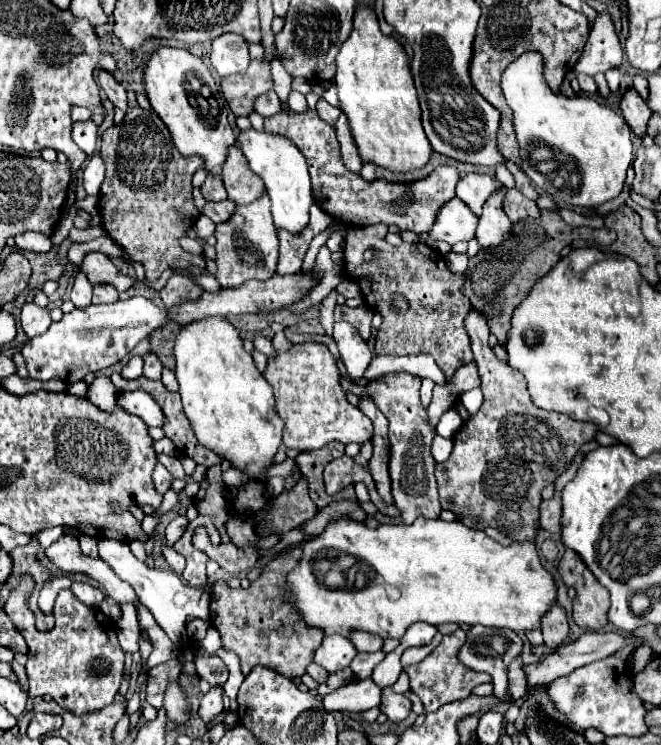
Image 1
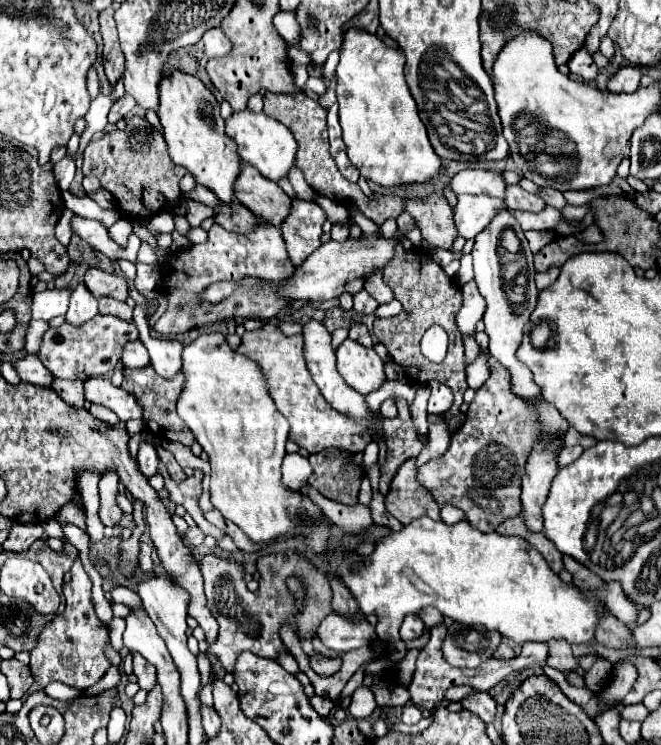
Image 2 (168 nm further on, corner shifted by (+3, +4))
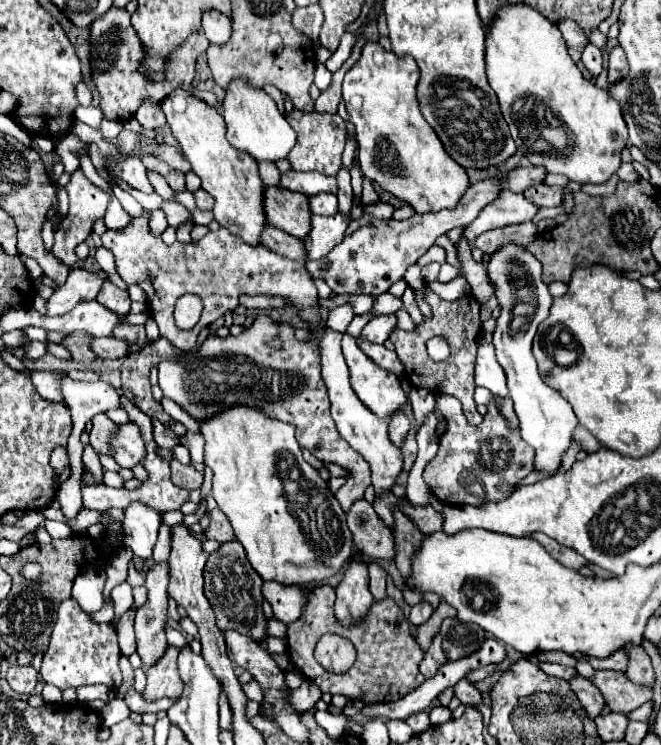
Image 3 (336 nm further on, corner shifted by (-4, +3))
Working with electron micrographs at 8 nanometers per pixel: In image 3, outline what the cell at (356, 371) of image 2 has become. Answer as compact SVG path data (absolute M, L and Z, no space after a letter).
M344 334L342 338L342 352L344 352L344 358L346 358L346 364L350 368L350 376L352 376L352 388L356 392L356 396L360 398L360 402L364 406L368 406L368 410L382 418L382 420L390 420L392 414L396 414L398 410L402 410L406 404L408 404L408 394L406 390L402 388L400 380L388 372L388 370L382 370L378 368L356 344L356 338L352 338L350 334Z

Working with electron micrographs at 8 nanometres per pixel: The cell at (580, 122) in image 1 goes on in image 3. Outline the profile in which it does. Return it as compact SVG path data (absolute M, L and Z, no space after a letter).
M524 2L500 6L492 22L486 26L484 56L488 84L498 96L502 116L510 126L510 134L518 150L534 166L548 166L550 174L564 174L572 182L580 184L602 184L618 170L620 152L628 144L628 128L622 118L622 106L608 98L606 90L600 90L582 76L576 62L570 58L566 42L556 24L548 22L548 18Z

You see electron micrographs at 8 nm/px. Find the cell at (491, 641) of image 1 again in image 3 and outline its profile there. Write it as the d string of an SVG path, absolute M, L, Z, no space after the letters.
M446 618L440 626L440 636L442 636L442 650L446 652L448 660L472 654L472 650L480 648L480 644L486 640L484 630L480 630L480 626L460 622L458 618Z

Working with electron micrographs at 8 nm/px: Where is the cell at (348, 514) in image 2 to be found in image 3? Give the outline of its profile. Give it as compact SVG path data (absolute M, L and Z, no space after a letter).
M356 500L348 510L348 528L354 534L354 546L376 560L394 560L392 530L380 520L368 500Z

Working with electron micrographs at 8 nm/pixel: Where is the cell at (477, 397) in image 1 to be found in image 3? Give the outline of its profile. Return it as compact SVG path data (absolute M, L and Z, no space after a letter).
M482 332L478 336L478 360L476 360L476 386L488 388L494 396L506 398L508 386L506 386L506 374L496 360L492 334Z

